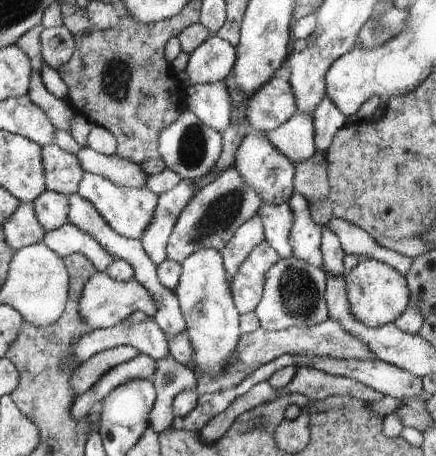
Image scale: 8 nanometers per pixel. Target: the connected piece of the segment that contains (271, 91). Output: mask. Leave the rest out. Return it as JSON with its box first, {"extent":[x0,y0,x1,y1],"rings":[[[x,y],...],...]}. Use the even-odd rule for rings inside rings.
{"extent":[244,78,295,131],"rings":[[[272,78],[244,103],[245,119],[251,129],[271,131],[295,112],[295,99],[287,81]]]}

